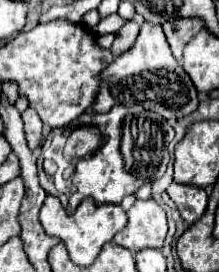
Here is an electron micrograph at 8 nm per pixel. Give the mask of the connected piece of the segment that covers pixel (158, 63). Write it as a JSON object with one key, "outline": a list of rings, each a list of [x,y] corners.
{"outline":[[[144,22],[140,26],[136,44],[130,50],[116,56],[114,62],[100,72],[100,78],[100,90],[92,104],[94,114],[108,112],[116,104],[142,104],[146,110],[158,112],[168,120],[178,120],[198,108],[198,90],[194,88],[184,68],[172,56],[170,46],[162,34],[162,26],[158,24]]]}

